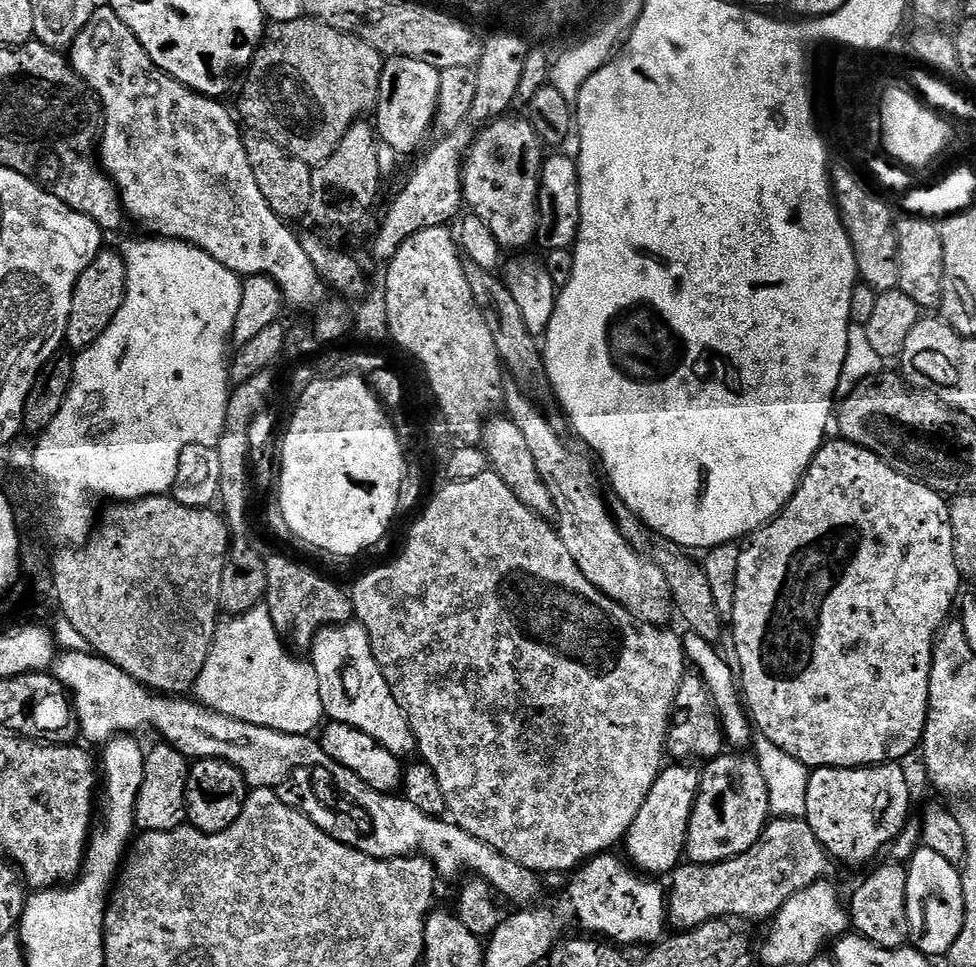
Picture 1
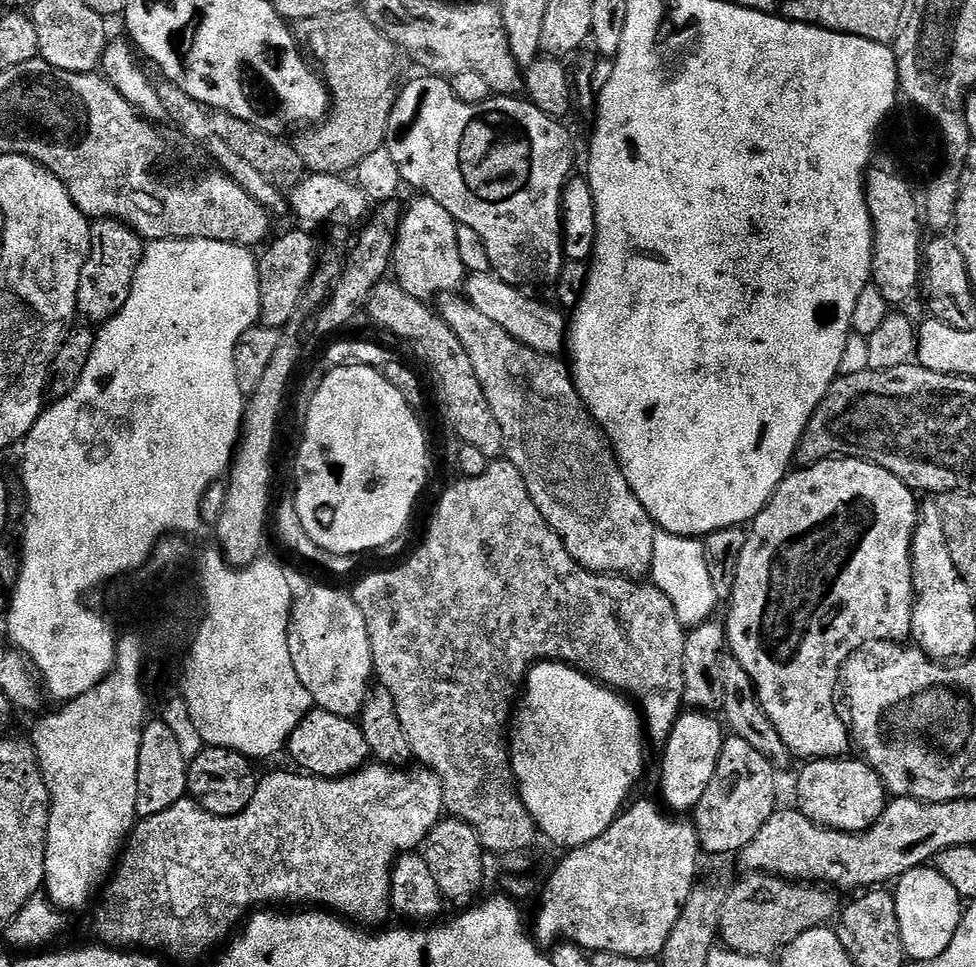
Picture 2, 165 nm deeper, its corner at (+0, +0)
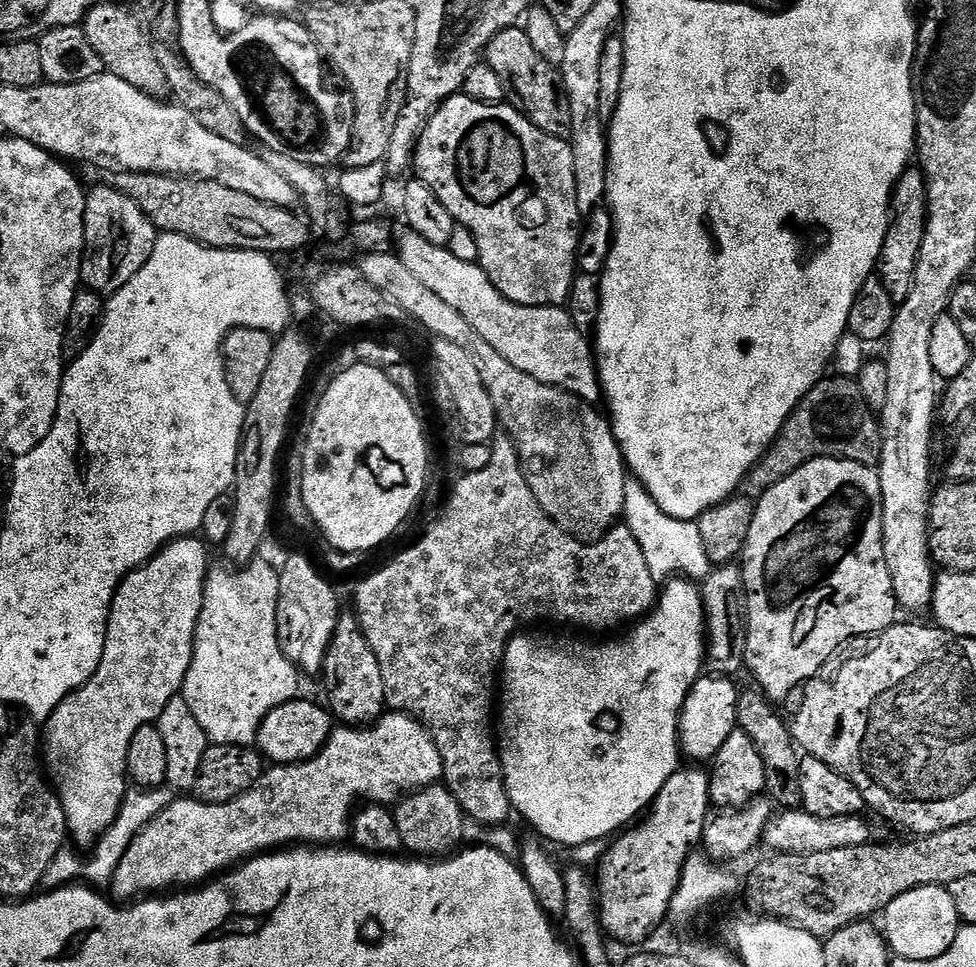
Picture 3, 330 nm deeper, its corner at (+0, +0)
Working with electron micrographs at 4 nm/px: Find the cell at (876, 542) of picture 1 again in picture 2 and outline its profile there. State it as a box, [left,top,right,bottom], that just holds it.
[728,458,918,761]

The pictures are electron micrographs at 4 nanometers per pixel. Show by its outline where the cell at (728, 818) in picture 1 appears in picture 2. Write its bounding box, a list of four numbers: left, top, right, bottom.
[694,734,778,856]

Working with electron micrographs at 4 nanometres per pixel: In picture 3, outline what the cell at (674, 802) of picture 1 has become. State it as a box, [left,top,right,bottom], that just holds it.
[680,674,741,762]

